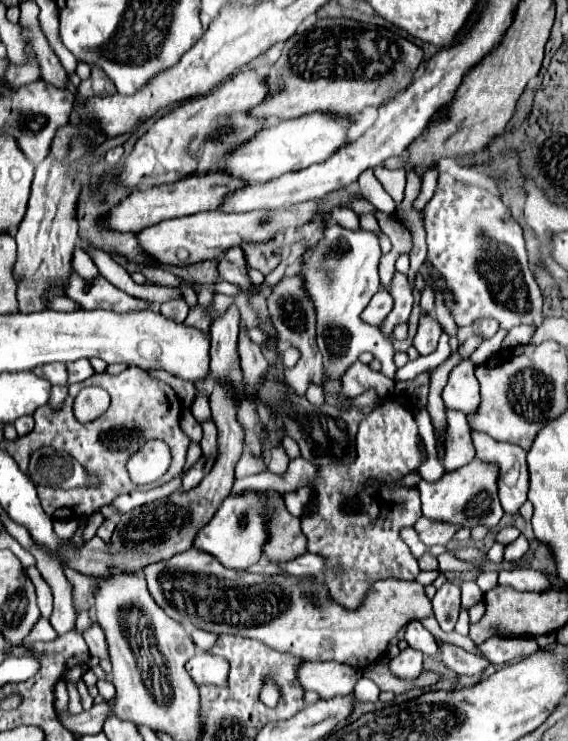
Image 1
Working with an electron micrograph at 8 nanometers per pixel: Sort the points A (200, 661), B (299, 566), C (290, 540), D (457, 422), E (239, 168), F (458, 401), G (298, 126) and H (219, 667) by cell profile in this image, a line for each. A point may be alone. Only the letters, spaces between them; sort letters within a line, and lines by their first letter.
A H
B
C
D
E G
F

